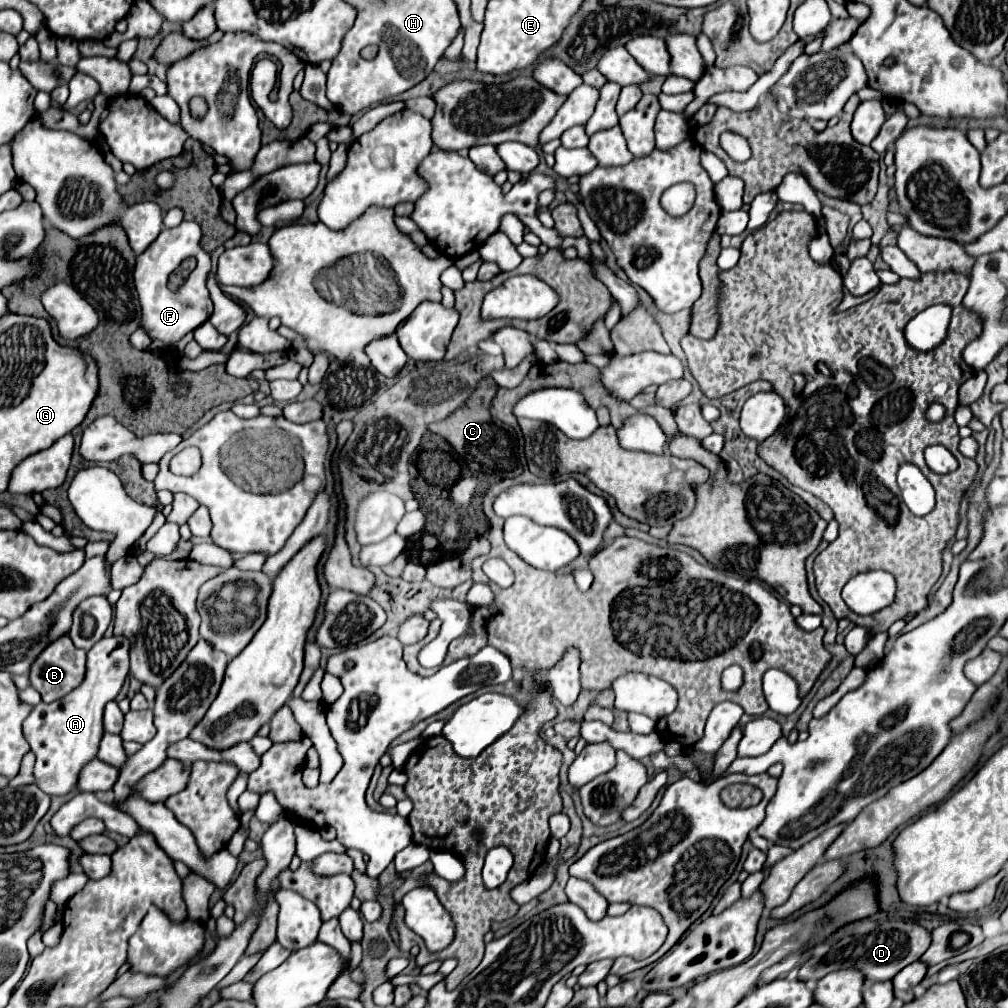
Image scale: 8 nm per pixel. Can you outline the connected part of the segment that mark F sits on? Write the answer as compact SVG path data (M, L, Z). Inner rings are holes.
M181 222L175 228L163 228L157 240L137 256L133 280L137 288L137 296L141 300L141 324L139 328L145 330L147 336L153 340L163 340L167 344L175 344L185 334L199 328L203 322L209 320L213 312L213 302L209 296L209 290L205 286L207 274L211 272L211 258L209 254L199 246L201 240L201 228L195 222ZM193 256L197 260L197 268L191 272L189 280L181 286L179 292L171 292L167 288L169 274L185 260Z

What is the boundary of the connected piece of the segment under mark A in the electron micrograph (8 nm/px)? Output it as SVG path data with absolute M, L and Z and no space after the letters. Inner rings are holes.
M109 636L99 640L89 652L87 652L87 672L83 682L79 684L79 688L75 688L73 692L69 692L65 698L61 698L59 702L51 702L51 704L37 704L31 714L25 718L23 722L23 734L29 740L29 746L33 750L33 754L37 756L35 762L35 784L49 796L63 796L69 794L75 786L77 786L77 778L81 768L93 760L97 756L97 748L103 736L103 708L107 702L115 700L115 696L119 694L125 678L129 674L129 640L123 636Z

